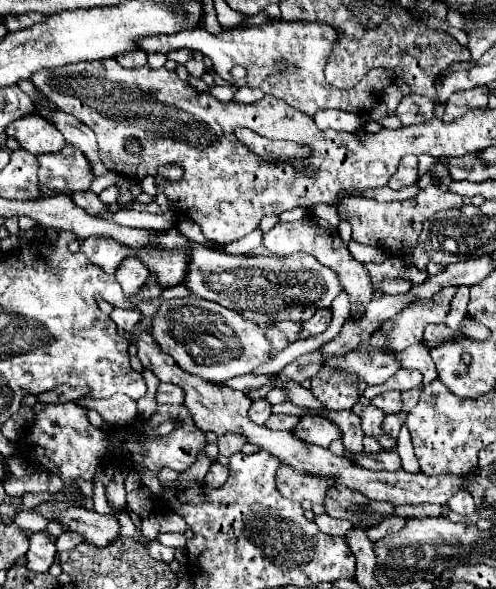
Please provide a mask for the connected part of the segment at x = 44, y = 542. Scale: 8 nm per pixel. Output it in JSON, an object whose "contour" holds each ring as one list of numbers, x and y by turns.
{"contour":[[40,531,32,533,30,537,30,549,26,553,26,567,32,573,46,573,50,565,56,561,56,547,54,547,56,537]]}

